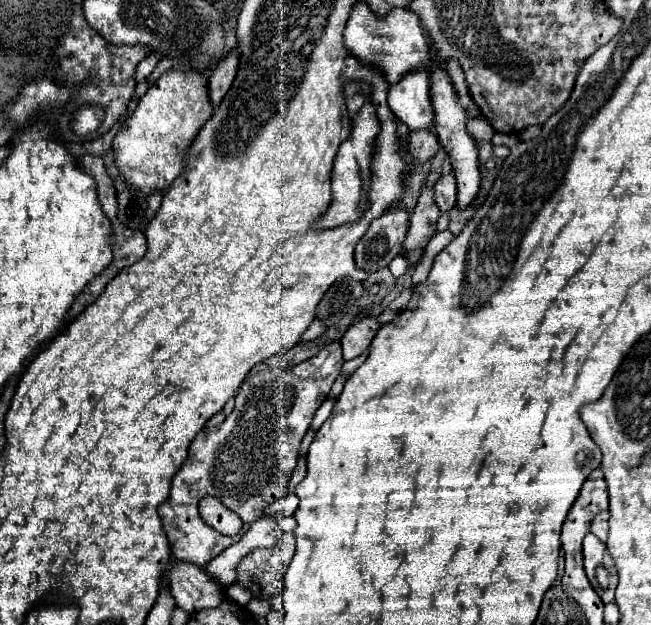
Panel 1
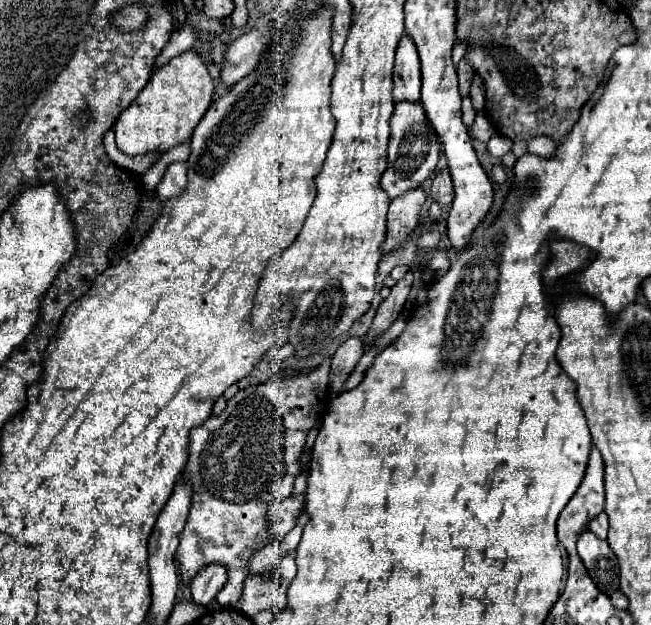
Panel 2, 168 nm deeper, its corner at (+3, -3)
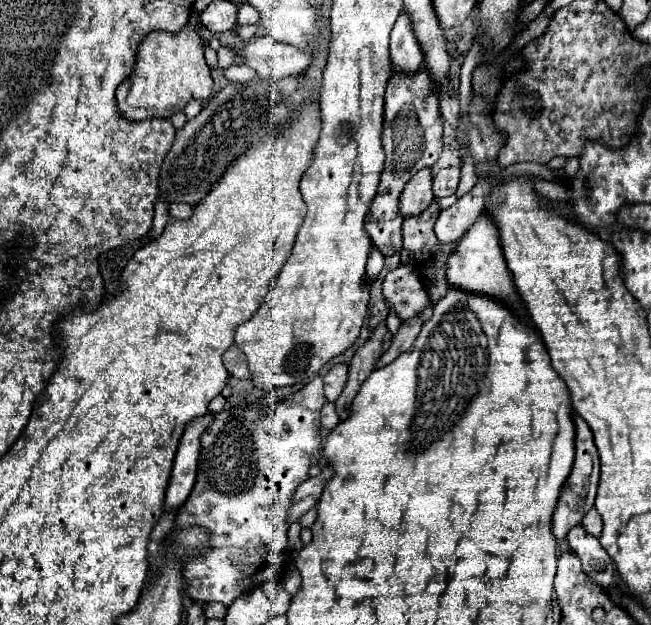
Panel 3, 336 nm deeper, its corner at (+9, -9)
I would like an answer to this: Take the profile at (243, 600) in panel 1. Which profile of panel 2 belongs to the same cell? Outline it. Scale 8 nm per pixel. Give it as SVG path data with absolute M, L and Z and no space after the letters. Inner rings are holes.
M329 364L319 366L307 376L295 376L289 380L275 380L257 386L241 388L225 406L225 410L215 416L211 414L203 424L191 432L189 460L185 466L187 478L193 482L193 500L187 516L187 524L179 534L179 548L175 552L175 562L179 564L181 582L191 584L195 574L209 566L221 564L229 568L227 584L217 592L217 602L225 608L233 608L243 592L243 582L249 574L251 556L271 544L271 532L267 524L267 512L273 502L293 494L293 482L301 472L301 454L305 450L305 438L313 424L325 414L325 404L329 402Z

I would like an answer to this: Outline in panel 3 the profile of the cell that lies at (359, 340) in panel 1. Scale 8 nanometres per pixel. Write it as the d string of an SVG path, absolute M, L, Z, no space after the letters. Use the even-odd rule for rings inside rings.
M337 364L333 366L325 376L325 398L327 402L335 402L339 398L339 394L343 392L345 380L347 380L347 366L345 364Z

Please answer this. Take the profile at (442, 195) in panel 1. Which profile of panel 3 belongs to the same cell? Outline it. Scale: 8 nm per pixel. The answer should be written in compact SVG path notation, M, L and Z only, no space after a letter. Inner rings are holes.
M443 168L433 176L433 194L435 198L445 198L455 194L459 184L459 168Z

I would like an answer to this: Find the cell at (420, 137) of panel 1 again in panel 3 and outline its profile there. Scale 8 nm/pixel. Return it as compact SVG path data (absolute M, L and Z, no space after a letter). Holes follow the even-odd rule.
M425 68L413 76L391 74L387 90L385 90L385 128L383 128L383 148L385 148L385 170L381 174L379 190L369 206L369 214L365 218L365 228L373 244L383 256L391 256L403 248L401 240L401 224L403 218L399 214L399 196L403 186L413 178L415 172L423 168L431 168L443 148L443 120L439 110L439 98L431 92L431 80Z

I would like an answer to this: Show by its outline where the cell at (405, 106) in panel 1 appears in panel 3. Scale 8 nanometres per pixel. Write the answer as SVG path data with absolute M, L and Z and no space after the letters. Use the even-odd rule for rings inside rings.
M401 14L391 32L391 66L395 72L415 74L423 64L423 52L411 32L407 14Z

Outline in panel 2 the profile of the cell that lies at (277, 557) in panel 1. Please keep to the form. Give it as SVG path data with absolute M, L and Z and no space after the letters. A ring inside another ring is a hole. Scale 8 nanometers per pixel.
M285 556L285 558L279 562L279 572L281 572L283 580L291 582L291 580L295 578L295 572L297 572L297 568L295 568L295 560L293 560L291 556Z

